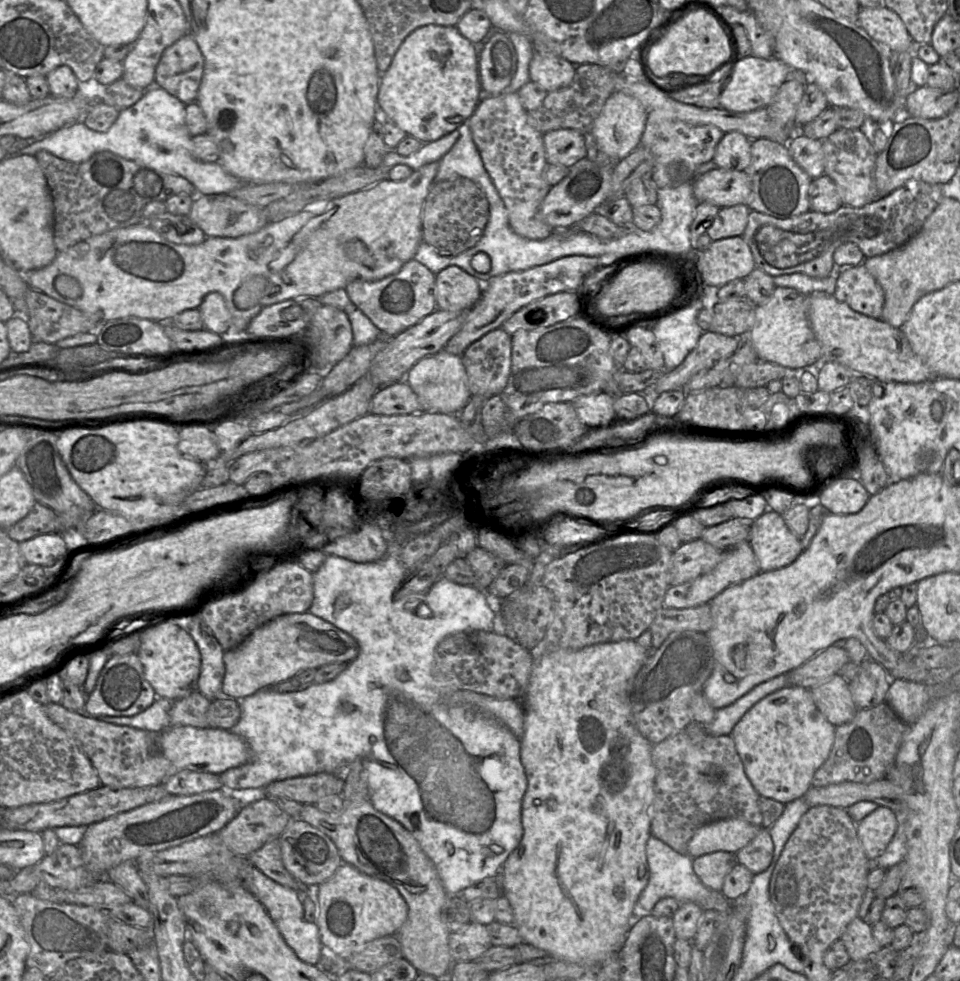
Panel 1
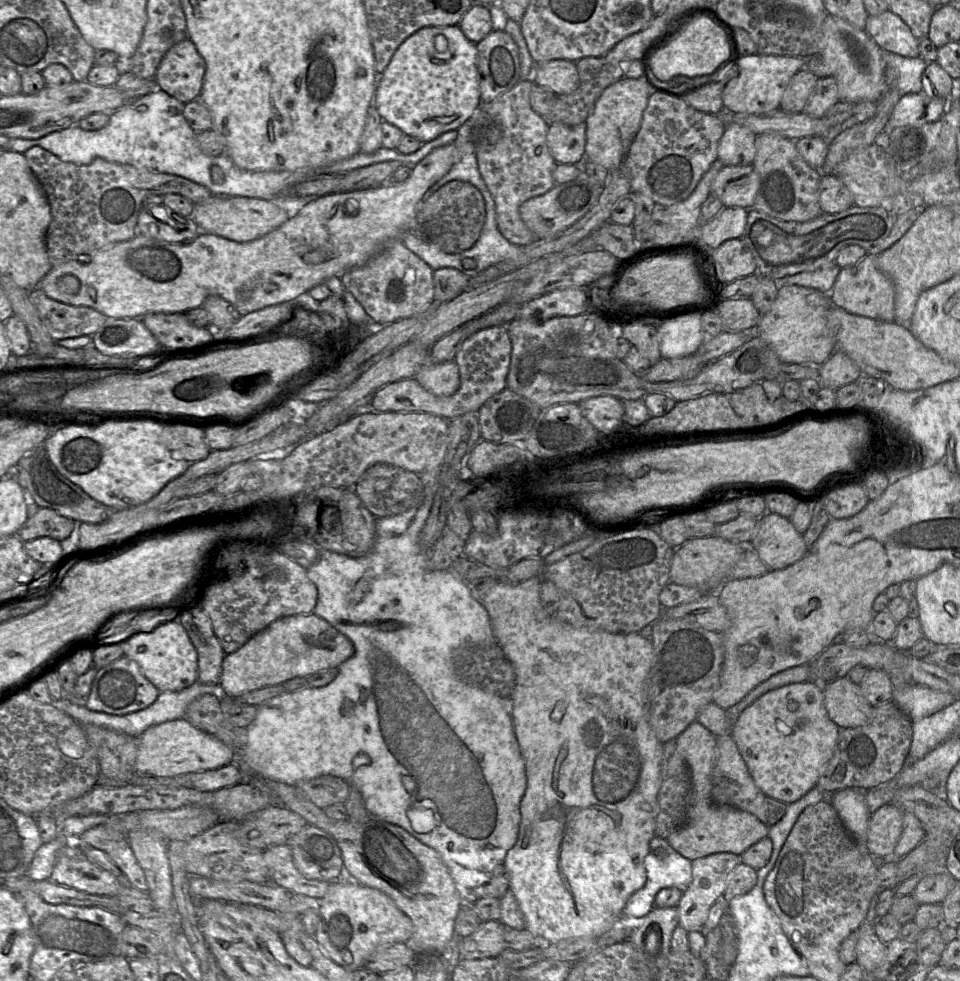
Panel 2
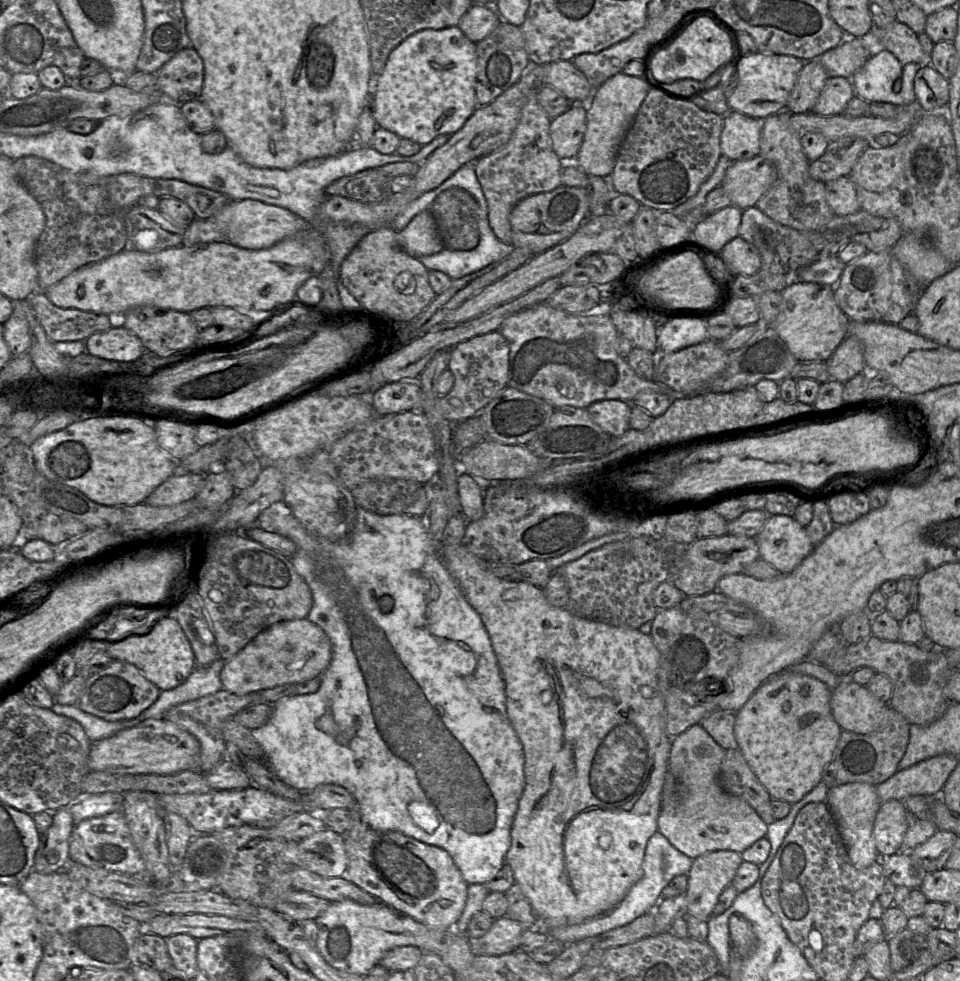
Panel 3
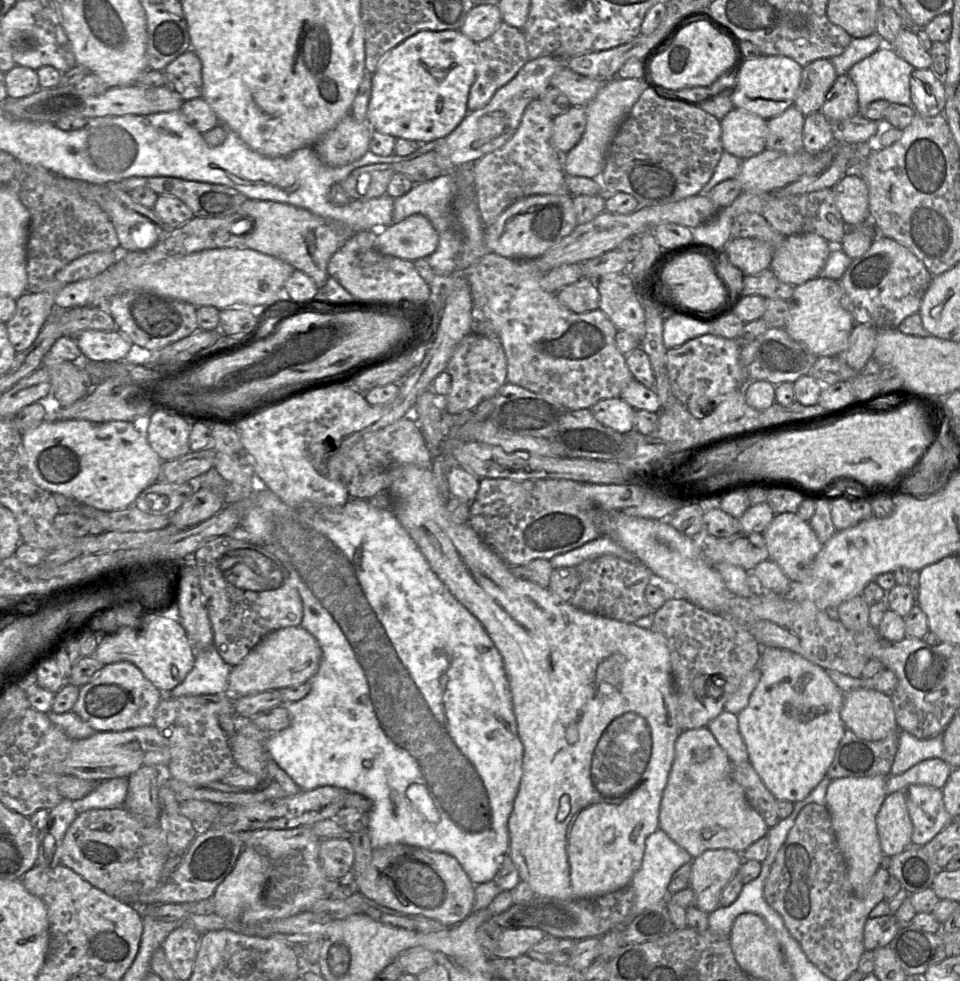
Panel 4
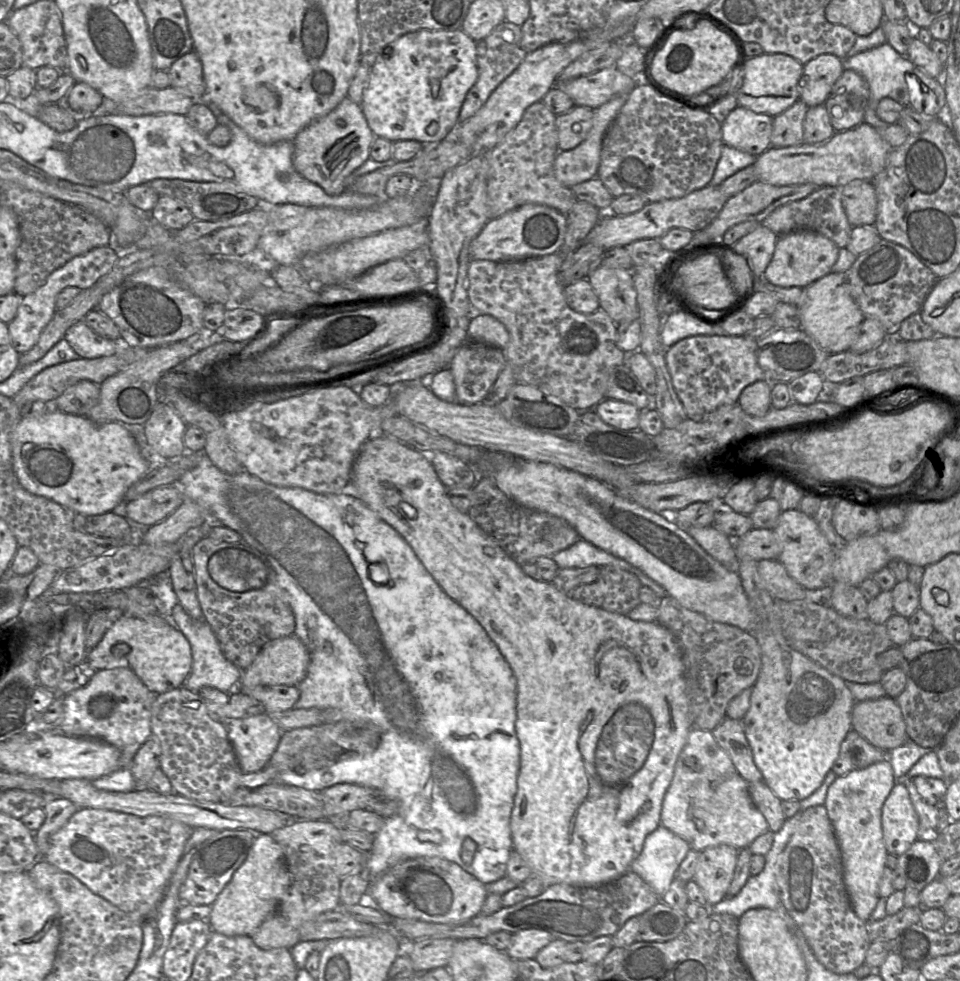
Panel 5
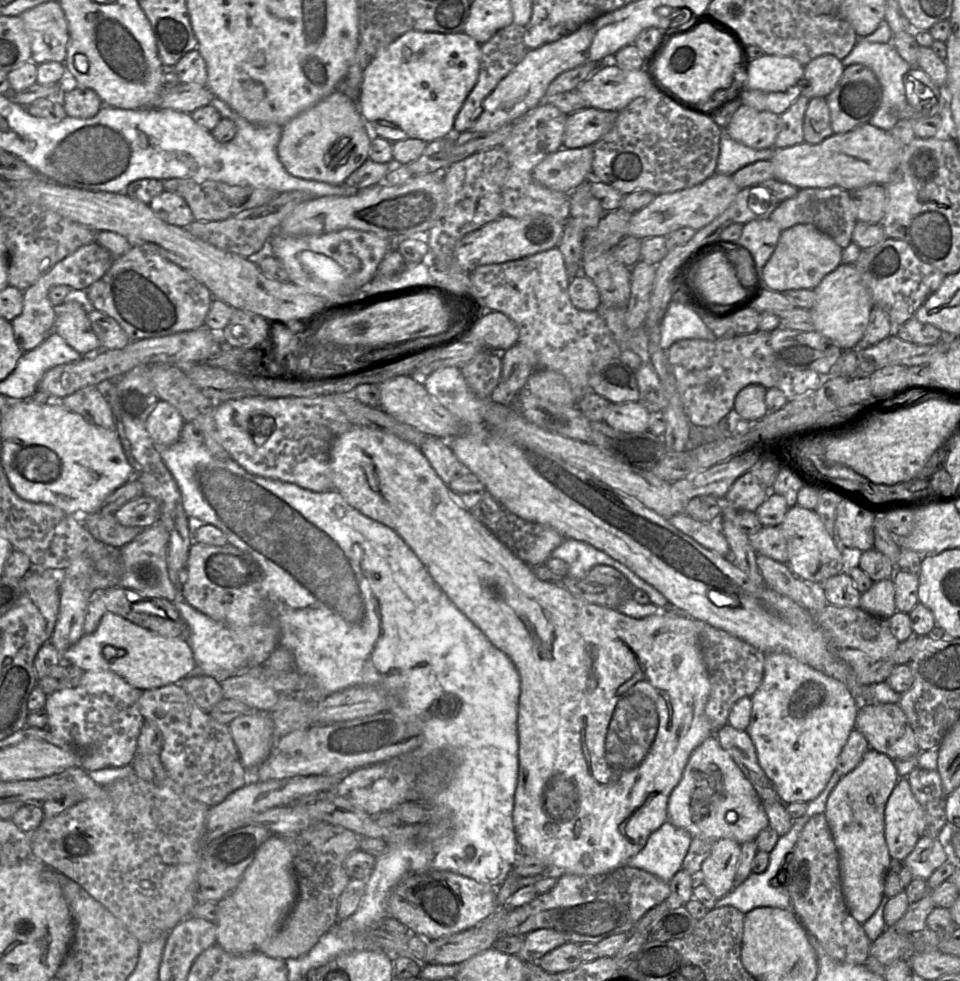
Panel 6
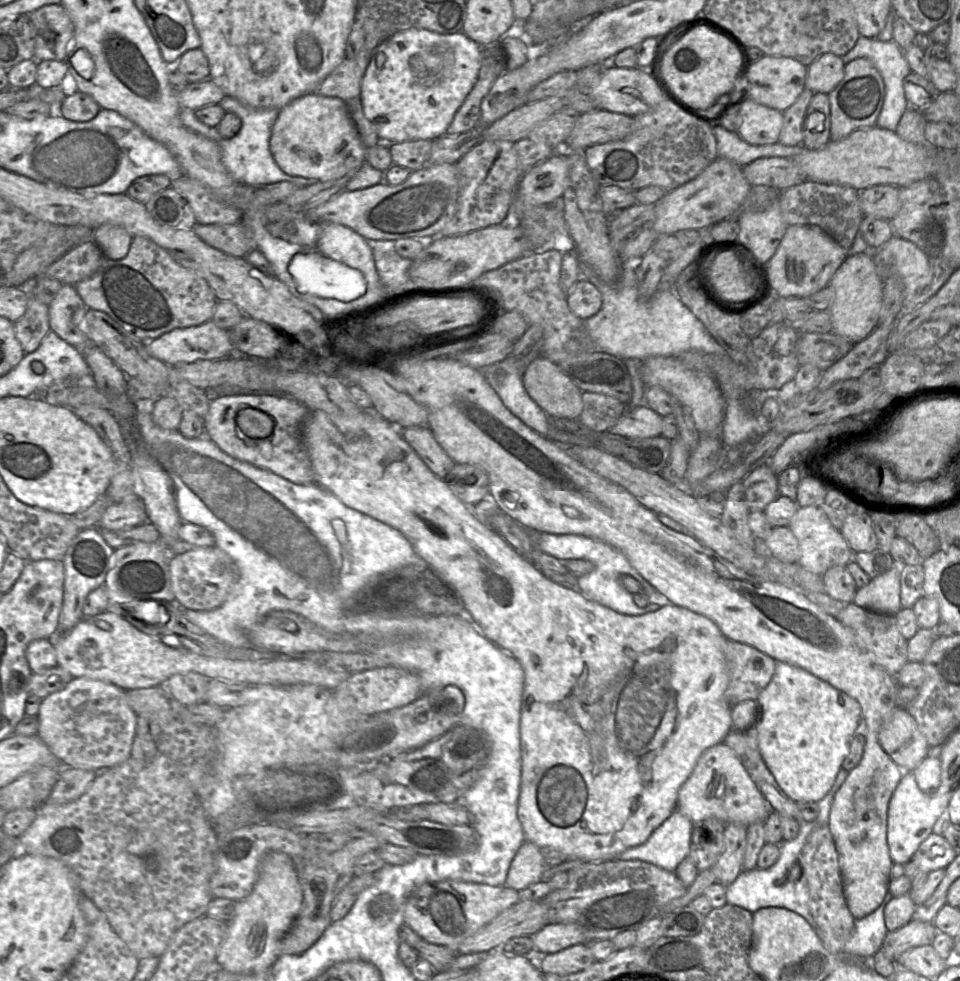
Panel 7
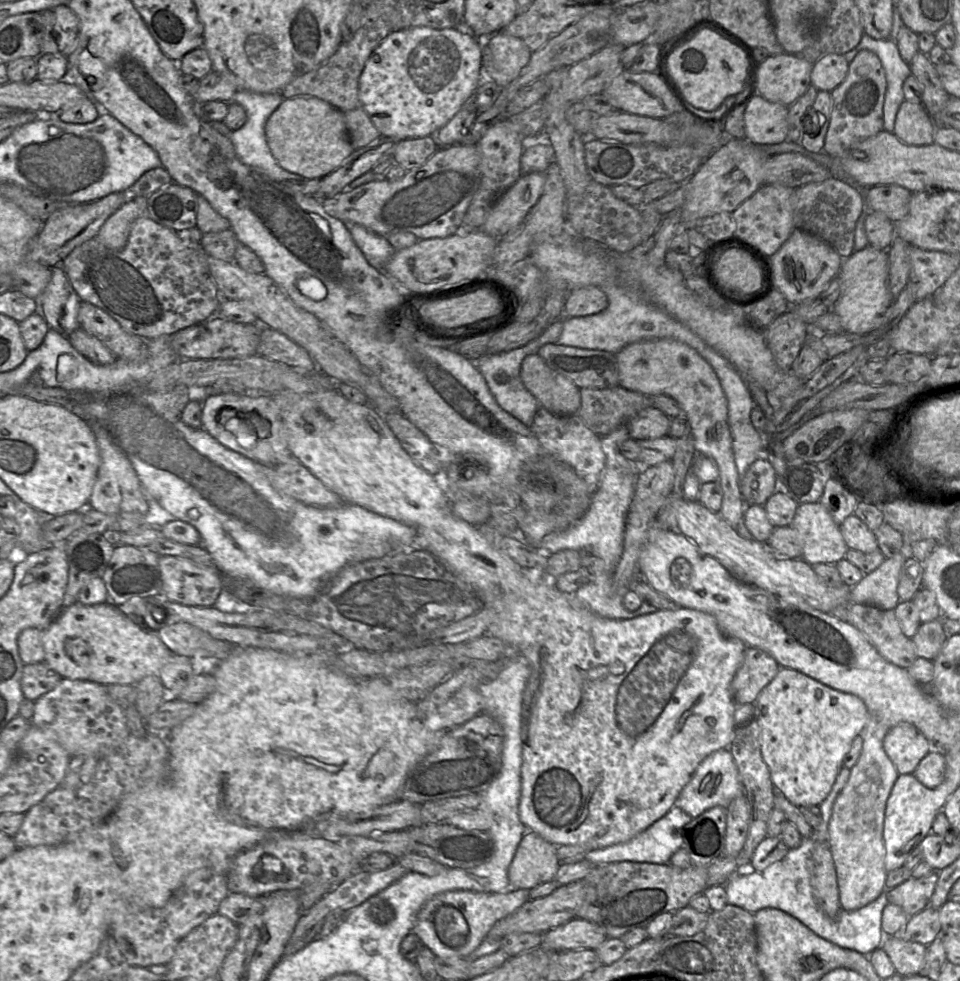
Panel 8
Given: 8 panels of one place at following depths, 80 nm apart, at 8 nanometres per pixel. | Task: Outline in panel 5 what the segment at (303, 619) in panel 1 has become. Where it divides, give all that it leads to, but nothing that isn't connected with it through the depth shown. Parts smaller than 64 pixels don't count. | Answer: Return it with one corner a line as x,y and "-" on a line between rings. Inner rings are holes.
295,635
272,640
261,649
253,663
242,670
239,684
244,688
272,685
298,686
306,676
309,660
307,648

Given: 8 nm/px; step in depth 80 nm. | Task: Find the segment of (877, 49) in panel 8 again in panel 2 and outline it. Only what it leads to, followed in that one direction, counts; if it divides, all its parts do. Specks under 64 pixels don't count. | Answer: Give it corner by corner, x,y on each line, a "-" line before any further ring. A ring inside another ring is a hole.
885,51
885,90
895,87
900,95
922,91
922,74
927,63
922,57
903,57

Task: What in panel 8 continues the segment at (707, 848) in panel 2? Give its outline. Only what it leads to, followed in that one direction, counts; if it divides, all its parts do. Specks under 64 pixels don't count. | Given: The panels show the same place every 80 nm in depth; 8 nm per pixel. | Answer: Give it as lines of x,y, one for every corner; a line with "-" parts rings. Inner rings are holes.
729,748
719,749
707,756
697,767
690,781
682,789
676,804
693,819
716,806
728,808
732,800
745,794
737,765

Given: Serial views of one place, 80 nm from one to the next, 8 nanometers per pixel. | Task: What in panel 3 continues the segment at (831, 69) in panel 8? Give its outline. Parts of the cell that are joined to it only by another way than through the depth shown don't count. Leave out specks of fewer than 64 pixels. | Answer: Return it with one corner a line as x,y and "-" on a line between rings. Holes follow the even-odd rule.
805,61
786,110
790,113
812,112
828,78
829,76
820,61

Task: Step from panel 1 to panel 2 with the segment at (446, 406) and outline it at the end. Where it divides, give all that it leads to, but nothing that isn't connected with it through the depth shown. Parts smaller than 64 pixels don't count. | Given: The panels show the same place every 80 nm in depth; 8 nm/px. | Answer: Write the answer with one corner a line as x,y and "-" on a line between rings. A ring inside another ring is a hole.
429,361
418,371
414,379
436,396
451,396
460,386
459,370
454,361
445,363

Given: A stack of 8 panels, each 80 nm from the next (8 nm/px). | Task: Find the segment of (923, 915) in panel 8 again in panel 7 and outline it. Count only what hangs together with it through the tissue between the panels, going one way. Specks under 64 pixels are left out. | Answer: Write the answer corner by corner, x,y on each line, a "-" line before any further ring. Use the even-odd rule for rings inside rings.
912,919
901,928
888,932
880,950
896,962
898,957
908,949
932,945
937,933
933,922

